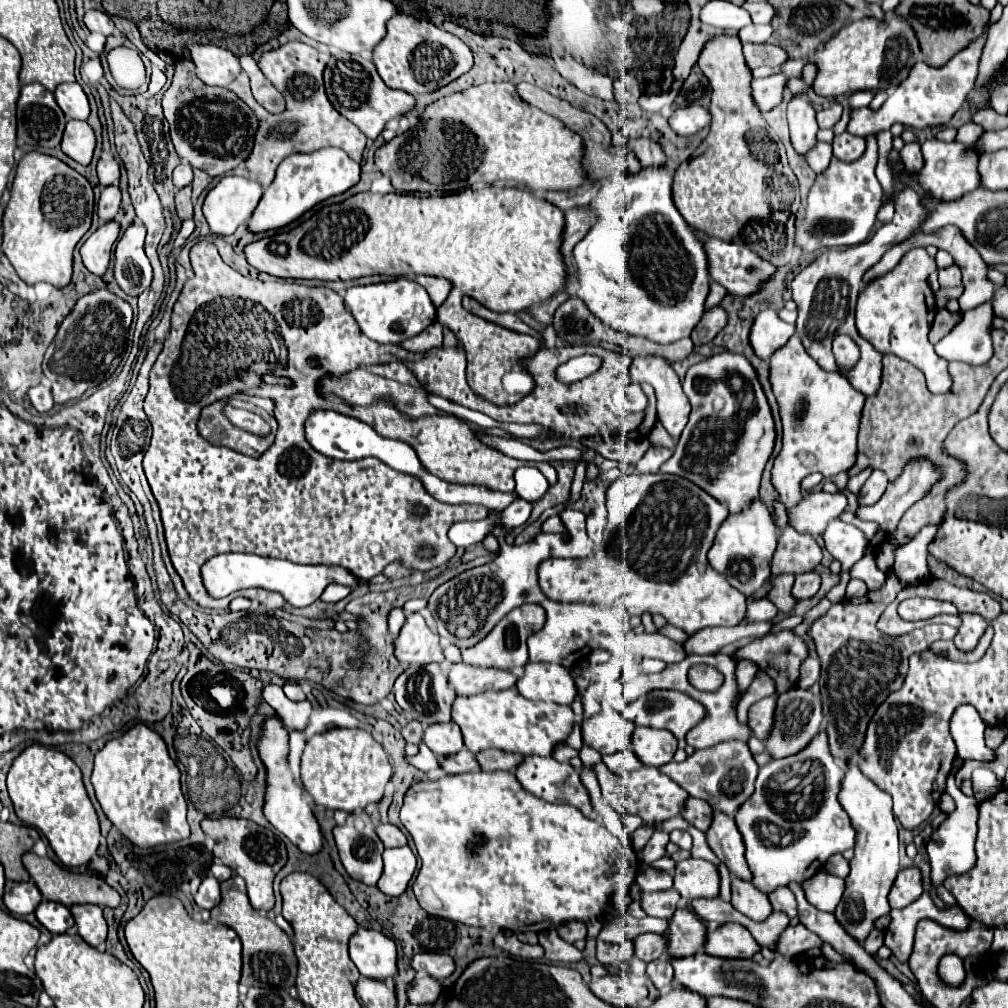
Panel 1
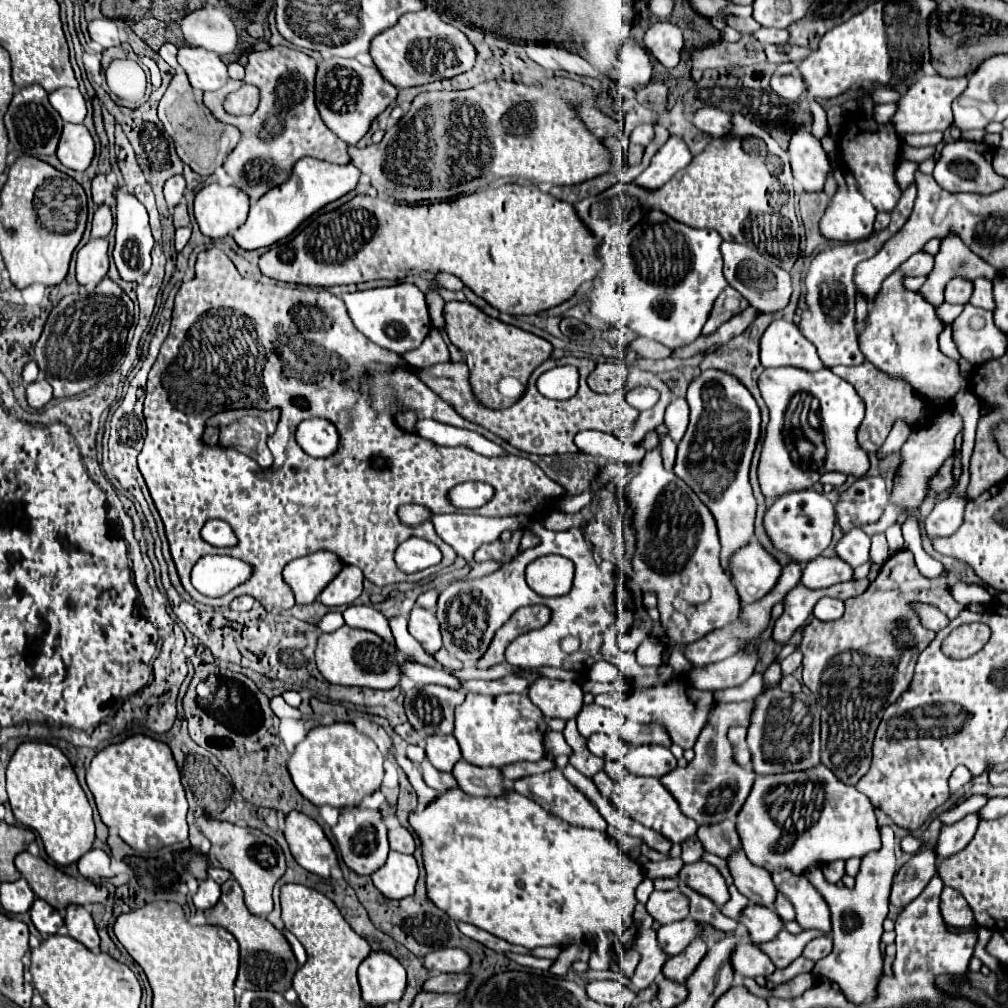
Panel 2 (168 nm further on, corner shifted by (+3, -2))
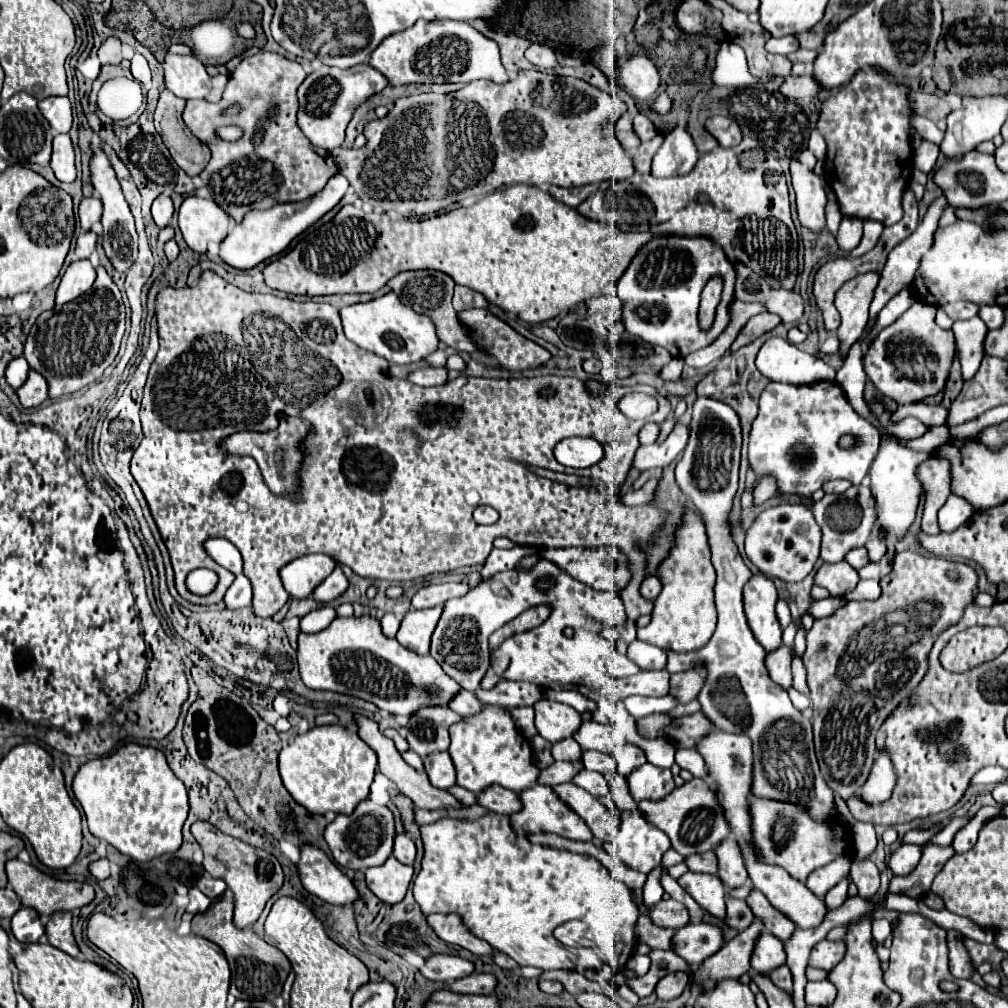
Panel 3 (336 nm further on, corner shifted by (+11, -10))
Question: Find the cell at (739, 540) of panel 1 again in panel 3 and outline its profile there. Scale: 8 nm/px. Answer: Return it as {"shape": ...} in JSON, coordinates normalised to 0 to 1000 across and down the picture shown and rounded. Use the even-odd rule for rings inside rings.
{"shape":[[[747,569],[737,583],[737,599],[743,623],[753,639],[763,647],[775,641],[775,621],[769,611],[771,585],[765,573]]]}

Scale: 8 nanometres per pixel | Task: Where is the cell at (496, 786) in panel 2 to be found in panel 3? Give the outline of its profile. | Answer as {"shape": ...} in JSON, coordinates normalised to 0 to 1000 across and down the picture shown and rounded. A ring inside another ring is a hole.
{"shape":[[[485,780],[477,786],[471,788],[473,798],[495,808],[511,808],[517,804],[517,794],[515,788],[509,788],[509,784],[501,784],[497,780]]]}

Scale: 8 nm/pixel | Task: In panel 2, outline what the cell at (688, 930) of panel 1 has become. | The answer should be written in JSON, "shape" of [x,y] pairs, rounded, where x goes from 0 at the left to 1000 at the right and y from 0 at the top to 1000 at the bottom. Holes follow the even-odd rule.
{"shape":[[[695,931],[688,933],[680,944],[676,944],[674,948],[666,948],[660,954],[658,968],[660,970],[668,970],[668,974],[680,976],[684,966],[688,966],[688,962],[691,960],[691,954],[695,954],[695,950],[699,948],[699,944],[701,944],[699,935]]]}

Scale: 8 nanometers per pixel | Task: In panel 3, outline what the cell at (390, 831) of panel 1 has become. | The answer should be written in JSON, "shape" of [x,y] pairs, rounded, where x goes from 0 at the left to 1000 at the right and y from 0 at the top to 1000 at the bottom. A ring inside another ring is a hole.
{"shape":[[[396,827],[392,829],[392,837],[390,837],[390,849],[400,855],[400,857],[410,857],[412,853],[412,837],[404,827]]]}

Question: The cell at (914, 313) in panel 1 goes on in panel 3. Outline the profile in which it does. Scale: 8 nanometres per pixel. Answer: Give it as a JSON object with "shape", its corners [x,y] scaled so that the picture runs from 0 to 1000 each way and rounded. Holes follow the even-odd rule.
{"shape":[[[906,302],[898,312],[894,312],[894,315],[872,329],[856,353],[860,375],[874,391],[888,397],[892,403],[930,391],[938,383],[947,355],[947,335],[943,327],[936,327],[928,321],[928,310],[928,304]]]}

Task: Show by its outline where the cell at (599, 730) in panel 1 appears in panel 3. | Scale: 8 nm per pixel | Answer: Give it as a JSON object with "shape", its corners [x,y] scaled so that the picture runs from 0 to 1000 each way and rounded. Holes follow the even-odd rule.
{"shape":[[[592,744],[578,746],[578,760],[582,764],[590,764],[590,766],[596,766],[600,770],[612,766],[612,756],[608,756],[608,750],[592,746]]]}

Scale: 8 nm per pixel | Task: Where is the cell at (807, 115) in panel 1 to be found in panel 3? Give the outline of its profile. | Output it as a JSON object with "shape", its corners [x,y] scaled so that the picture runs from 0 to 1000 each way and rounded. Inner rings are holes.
{"shape":[[[791,157],[785,159],[785,181],[791,196],[793,220],[801,226],[813,228],[818,224],[818,177],[811,175],[805,167]]]}

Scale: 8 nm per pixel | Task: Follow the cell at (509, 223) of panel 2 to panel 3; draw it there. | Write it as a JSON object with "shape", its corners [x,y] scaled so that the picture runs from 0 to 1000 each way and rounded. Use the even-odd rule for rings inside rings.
{"shape":[[[513,183],[513,185],[505,185],[501,188],[493,188],[493,190],[487,190],[483,192],[479,198],[471,200],[469,204],[465,206],[453,206],[453,208],[447,208],[443,212],[436,212],[436,214],[430,214],[430,216],[422,216],[422,218],[388,218],[386,214],[382,212],[362,212],[360,208],[352,206],[352,204],[340,204],[332,216],[324,222],[318,222],[314,226],[307,226],[305,230],[299,232],[297,240],[293,242],[293,246],[289,246],[285,252],[281,252],[279,256],[267,260],[263,266],[261,266],[261,274],[263,274],[263,282],[271,288],[279,288],[279,290],[285,290],[285,292],[303,292],[303,294],[320,294],[320,292],[346,292],[346,290],[374,290],[376,286],[380,286],[388,276],[392,276],[396,270],[402,270],[402,268],[436,268],[436,270],[441,270],[445,272],[451,282],[459,282],[475,292],[479,292],[483,296],[485,302],[497,306],[499,310],[503,312],[511,312],[515,313],[519,319],[541,319],[545,315],[551,315],[555,312],[561,312],[564,310],[566,306],[570,306],[572,302],[580,300],[582,296],[586,294],[592,294],[596,292],[596,288],[606,282],[606,280],[612,280],[612,276],[616,276],[616,272],[620,270],[620,266],[624,264],[628,252],[648,236],[650,232],[644,232],[644,230],[638,230],[638,232],[630,232],[630,230],[614,230],[614,228],[608,228],[608,236],[604,236],[604,226],[602,224],[596,224],[592,220],[584,220],[582,216],[576,216],[576,212],[572,212],[572,208],[561,204],[559,200],[553,200],[549,198],[541,188],[535,188],[535,187],[529,187],[529,185],[521,185],[521,183]]]}

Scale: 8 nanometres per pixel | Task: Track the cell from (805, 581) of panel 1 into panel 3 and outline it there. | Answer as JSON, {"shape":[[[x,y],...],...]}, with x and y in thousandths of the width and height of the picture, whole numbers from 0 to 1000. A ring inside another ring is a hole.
{"shape":[[[830,558],[830,560],[816,560],[811,567],[807,577],[814,583],[820,583],[824,591],[838,591],[840,585],[846,585],[852,577],[850,567],[838,558]]]}

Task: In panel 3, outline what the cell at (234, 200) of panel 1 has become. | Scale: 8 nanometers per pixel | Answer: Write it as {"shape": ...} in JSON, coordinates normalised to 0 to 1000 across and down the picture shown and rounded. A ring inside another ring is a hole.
{"shape":[[[188,194],[178,206],[178,226],[186,244],[197,252],[209,240],[221,240],[227,230],[227,212],[209,196]]]}

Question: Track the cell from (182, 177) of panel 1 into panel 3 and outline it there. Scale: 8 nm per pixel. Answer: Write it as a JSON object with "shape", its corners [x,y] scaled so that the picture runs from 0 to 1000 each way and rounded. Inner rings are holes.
{"shape":[[[158,192],[152,200],[152,218],[158,226],[164,226],[172,214],[172,198],[166,192]]]}

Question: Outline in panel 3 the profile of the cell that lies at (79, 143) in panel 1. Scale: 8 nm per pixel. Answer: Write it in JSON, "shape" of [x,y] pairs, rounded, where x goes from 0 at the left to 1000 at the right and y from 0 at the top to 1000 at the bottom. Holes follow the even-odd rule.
{"shape":[[[57,133],[53,137],[53,155],[51,167],[61,181],[72,181],[76,175],[74,169],[74,149],[68,133]]]}

